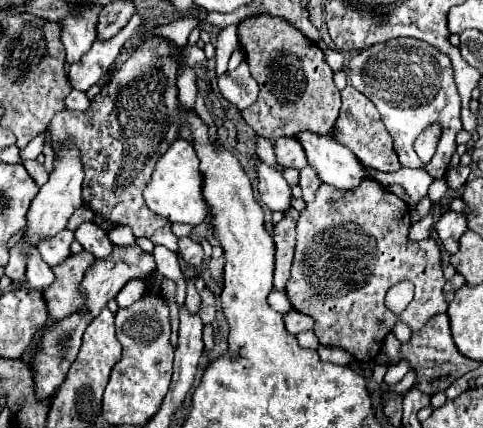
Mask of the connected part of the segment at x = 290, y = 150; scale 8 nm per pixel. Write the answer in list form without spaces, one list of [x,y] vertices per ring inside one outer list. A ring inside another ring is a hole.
[[[279,137],[275,143],[275,155],[283,167],[303,169],[307,165],[307,155],[303,153],[303,145],[299,145],[297,137]]]

